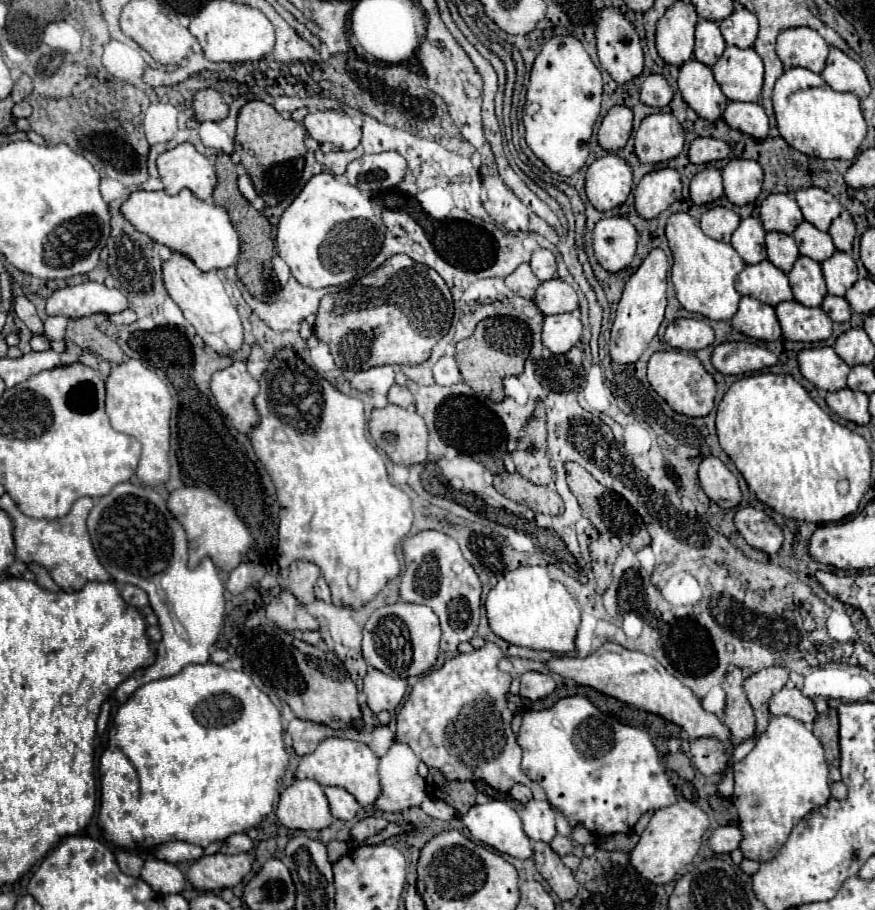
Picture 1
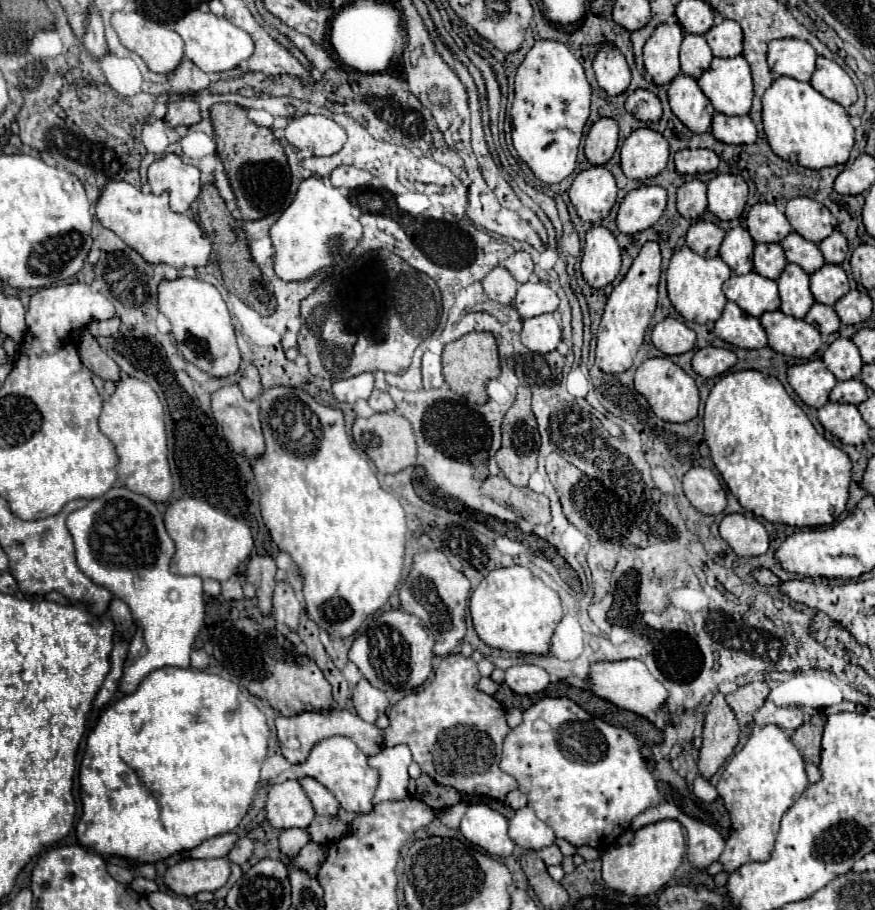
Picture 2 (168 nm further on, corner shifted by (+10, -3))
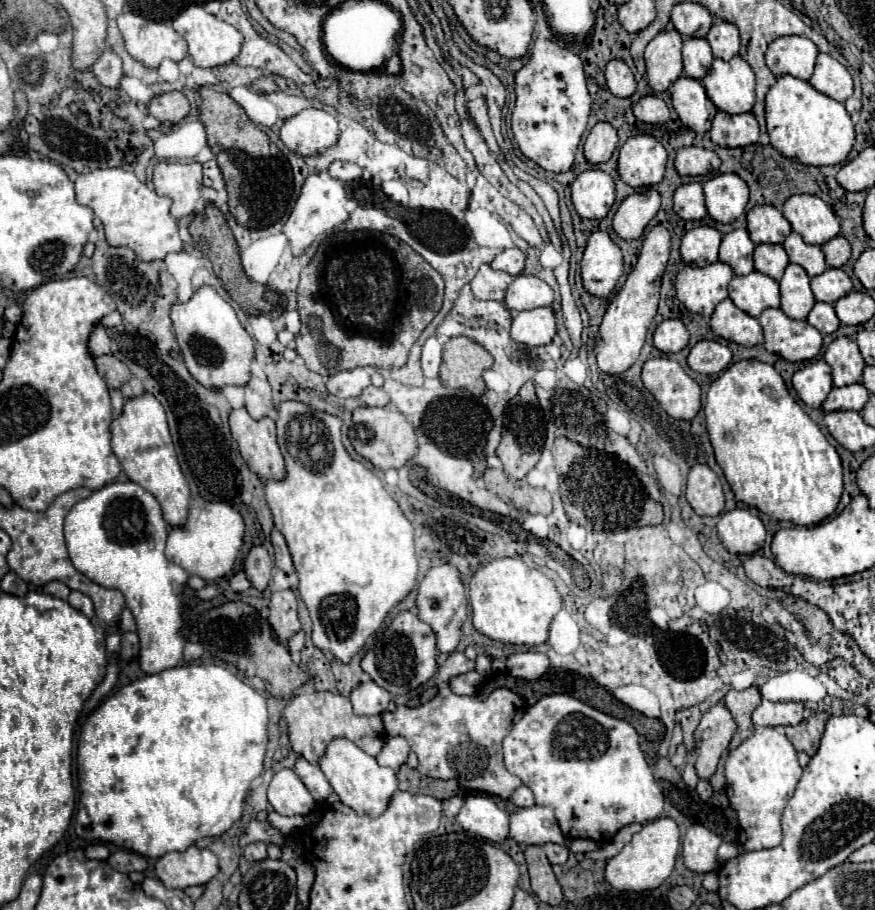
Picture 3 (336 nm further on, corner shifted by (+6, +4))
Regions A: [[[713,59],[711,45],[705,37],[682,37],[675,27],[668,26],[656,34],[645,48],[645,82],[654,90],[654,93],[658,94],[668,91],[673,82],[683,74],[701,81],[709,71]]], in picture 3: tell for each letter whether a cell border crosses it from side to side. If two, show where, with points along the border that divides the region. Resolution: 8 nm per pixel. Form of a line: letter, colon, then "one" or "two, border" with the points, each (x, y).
A: two, border (684, 37), (681, 47), (683, 73)

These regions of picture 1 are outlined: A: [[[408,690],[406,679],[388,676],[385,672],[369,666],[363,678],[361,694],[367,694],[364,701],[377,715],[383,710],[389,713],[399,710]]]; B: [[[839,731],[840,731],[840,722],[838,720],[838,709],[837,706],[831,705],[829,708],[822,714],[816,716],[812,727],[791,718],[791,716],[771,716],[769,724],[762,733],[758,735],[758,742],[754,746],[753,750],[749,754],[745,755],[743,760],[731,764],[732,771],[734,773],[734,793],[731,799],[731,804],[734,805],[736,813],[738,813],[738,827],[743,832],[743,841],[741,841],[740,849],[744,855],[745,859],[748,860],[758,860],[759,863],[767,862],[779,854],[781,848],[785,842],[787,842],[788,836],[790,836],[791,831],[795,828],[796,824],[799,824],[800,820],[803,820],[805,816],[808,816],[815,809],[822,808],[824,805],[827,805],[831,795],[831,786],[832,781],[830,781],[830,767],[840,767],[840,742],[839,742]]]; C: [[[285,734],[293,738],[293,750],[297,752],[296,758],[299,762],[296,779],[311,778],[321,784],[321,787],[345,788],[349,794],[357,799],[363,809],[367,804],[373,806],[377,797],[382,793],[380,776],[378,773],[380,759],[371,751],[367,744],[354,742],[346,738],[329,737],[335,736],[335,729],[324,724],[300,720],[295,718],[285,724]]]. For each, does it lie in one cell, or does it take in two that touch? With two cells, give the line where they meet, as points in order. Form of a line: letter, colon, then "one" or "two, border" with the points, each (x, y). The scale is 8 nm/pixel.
A: one
B: two, border (811, 728), (812, 733), (824, 748), (825, 758), (830, 766)
C: two, border (329, 737), (325, 738), (310, 753), (297, 758)

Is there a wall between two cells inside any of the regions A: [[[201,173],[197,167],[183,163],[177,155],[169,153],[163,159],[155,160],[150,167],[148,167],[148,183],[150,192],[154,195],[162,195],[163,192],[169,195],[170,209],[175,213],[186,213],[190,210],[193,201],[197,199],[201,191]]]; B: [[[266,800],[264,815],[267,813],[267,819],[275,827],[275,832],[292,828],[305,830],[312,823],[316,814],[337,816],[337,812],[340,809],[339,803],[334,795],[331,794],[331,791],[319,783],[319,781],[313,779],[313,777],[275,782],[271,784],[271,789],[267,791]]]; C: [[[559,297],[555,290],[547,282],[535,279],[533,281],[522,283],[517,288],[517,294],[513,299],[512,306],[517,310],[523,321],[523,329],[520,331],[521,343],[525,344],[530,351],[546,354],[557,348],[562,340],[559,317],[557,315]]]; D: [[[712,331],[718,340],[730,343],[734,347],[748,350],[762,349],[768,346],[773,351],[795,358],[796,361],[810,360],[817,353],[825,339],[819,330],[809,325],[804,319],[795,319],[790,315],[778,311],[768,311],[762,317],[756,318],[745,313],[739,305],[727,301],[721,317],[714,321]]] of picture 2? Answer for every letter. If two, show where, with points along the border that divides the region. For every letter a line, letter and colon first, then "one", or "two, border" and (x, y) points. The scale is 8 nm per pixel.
A: one
B: two, border (298, 779), (298, 783), (303, 788), (316, 813)
C: two, border (556, 313), (545, 312), (525, 319)
D: two, border (760, 318), (759, 321), (766, 335), (768, 345)

